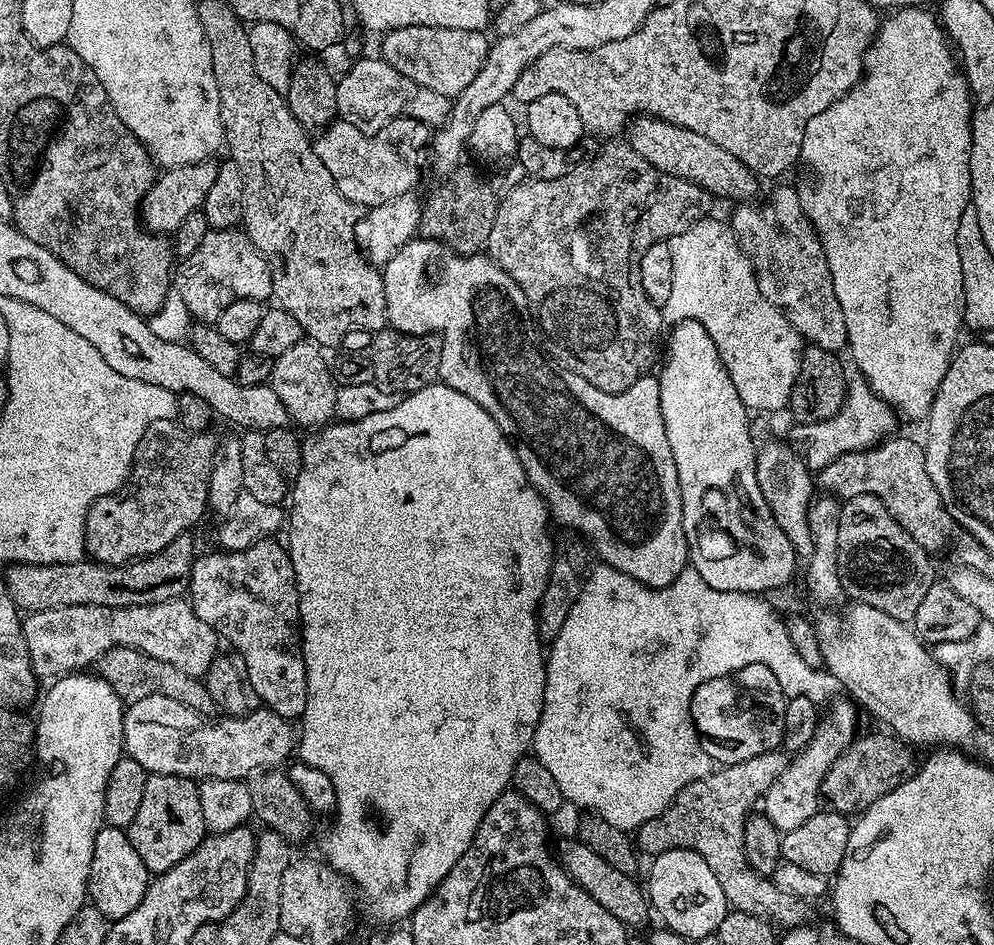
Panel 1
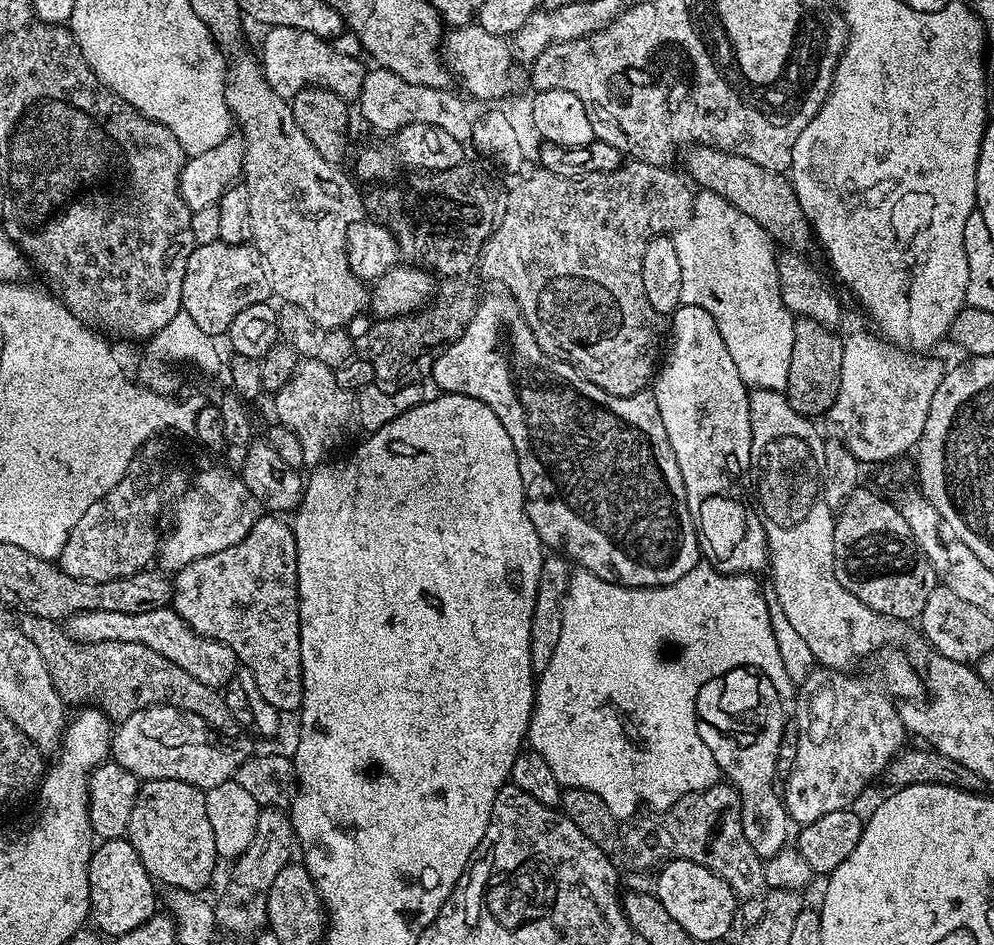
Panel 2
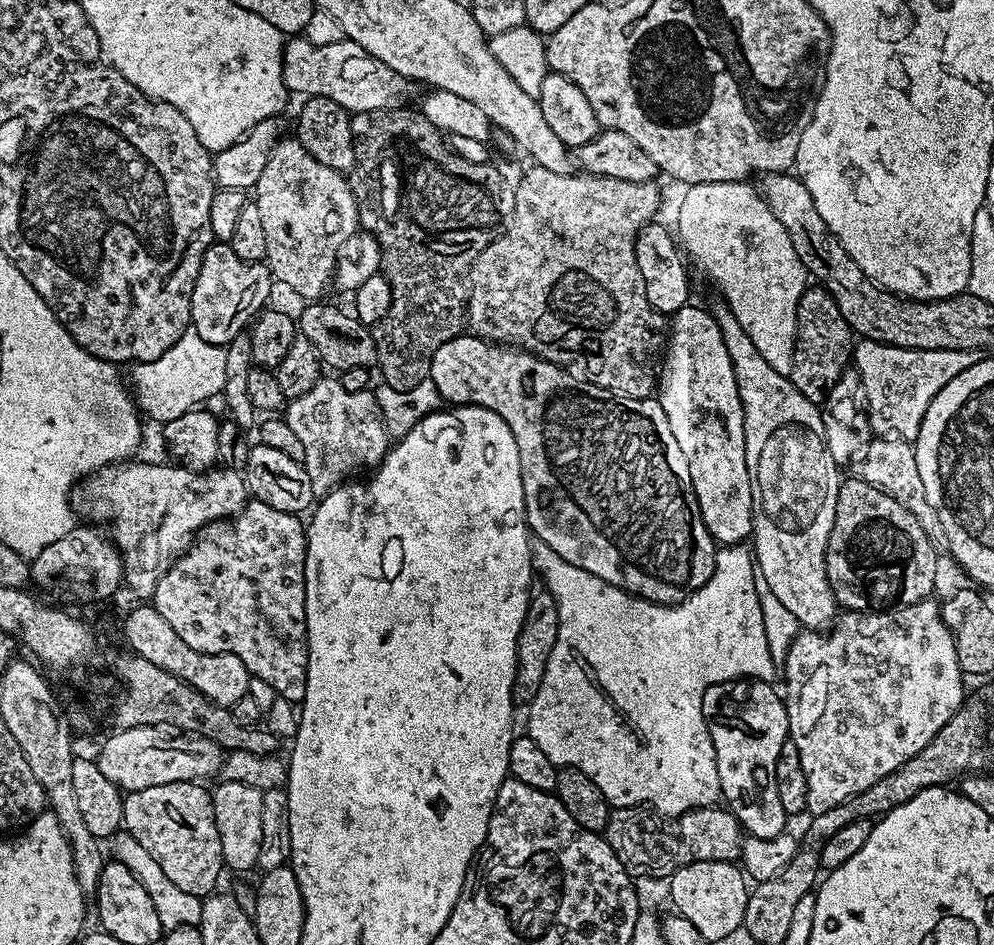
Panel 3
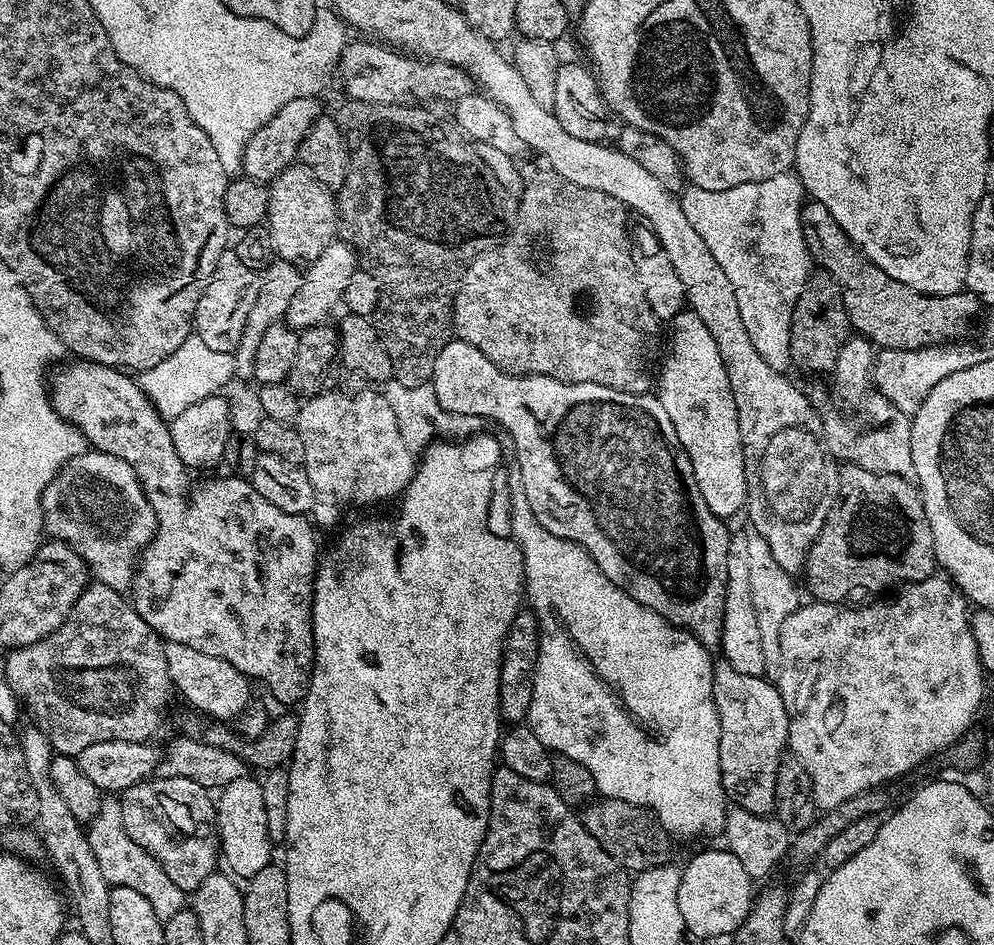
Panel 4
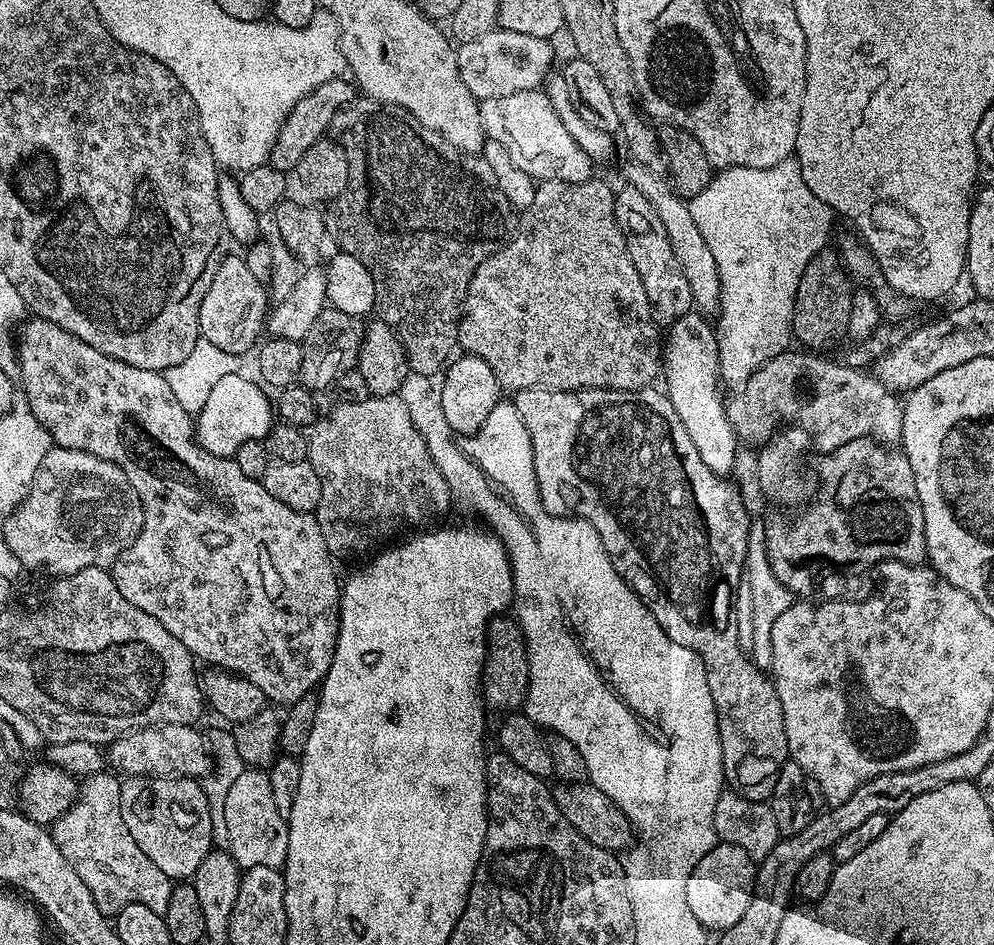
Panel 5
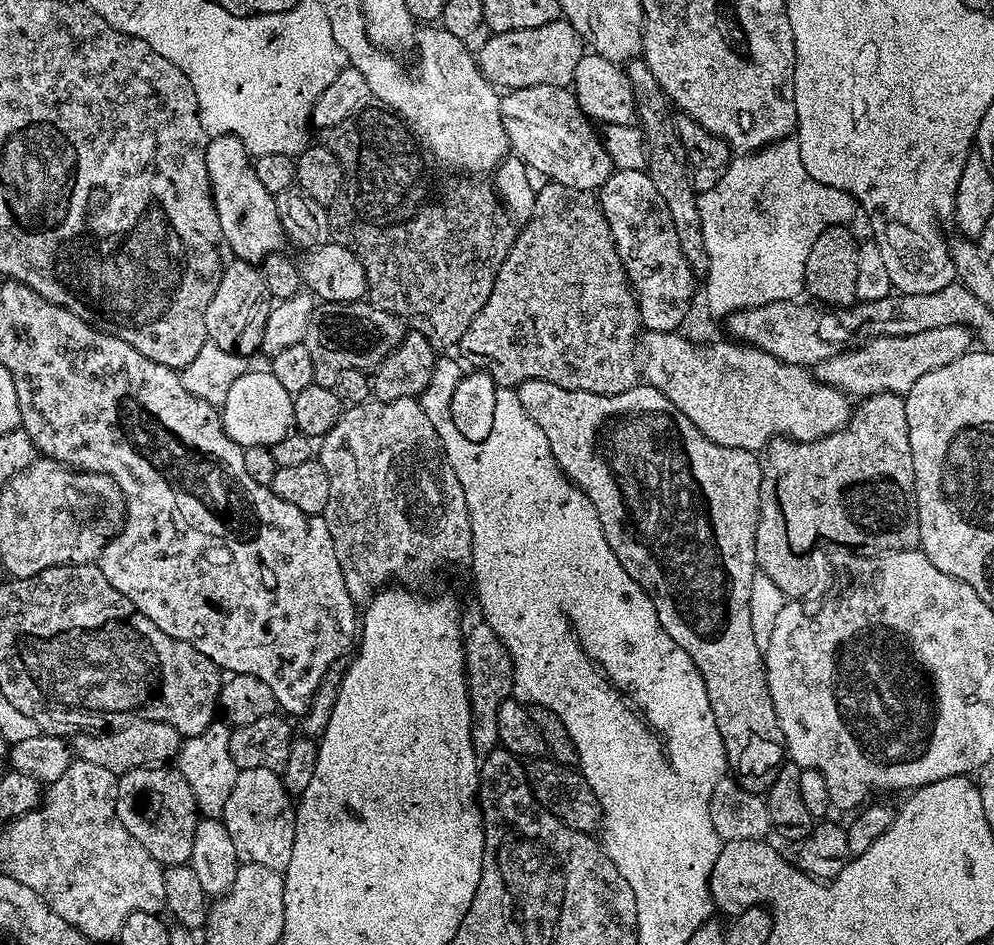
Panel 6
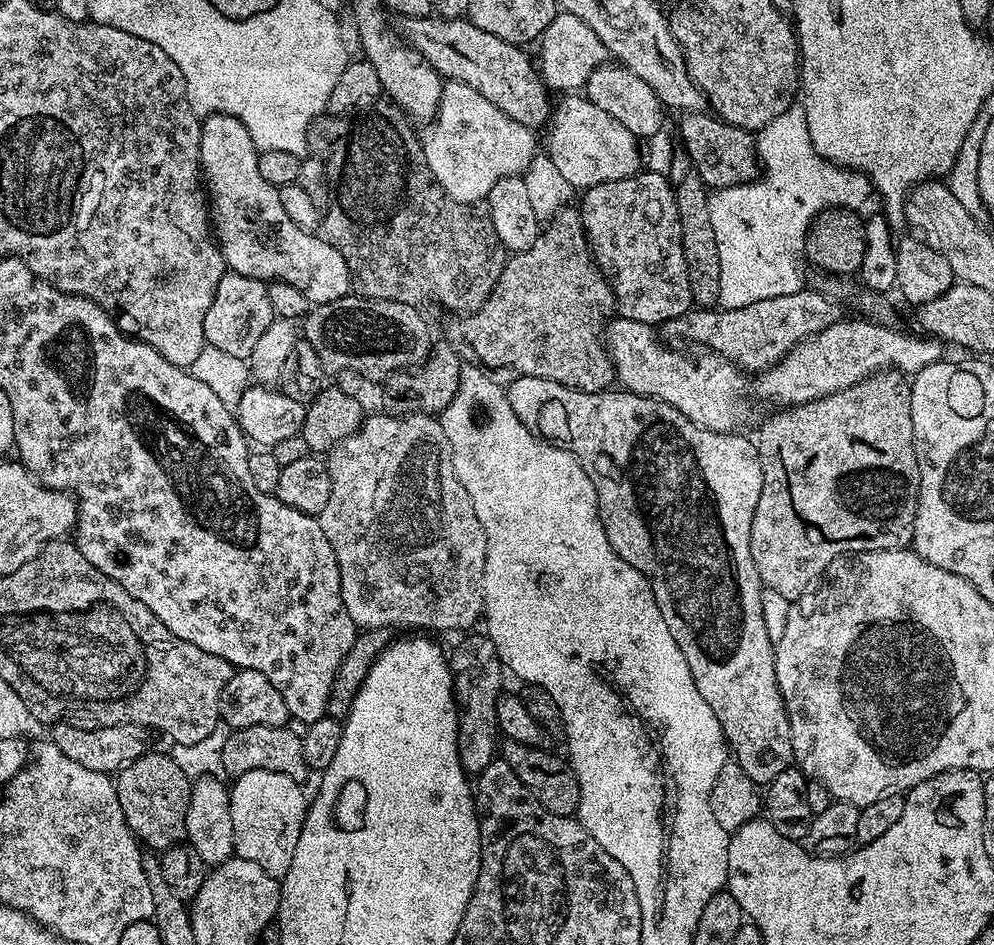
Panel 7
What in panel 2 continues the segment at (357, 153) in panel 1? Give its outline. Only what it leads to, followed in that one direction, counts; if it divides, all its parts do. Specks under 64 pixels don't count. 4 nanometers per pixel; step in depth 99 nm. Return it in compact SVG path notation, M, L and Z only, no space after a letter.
M407 124L402 126L387 138L380 138L377 144L368 144L356 156L355 175L364 180L380 180L376 182L388 182L395 172L403 168L408 170L423 170L425 172L441 172L450 170L454 166L465 163L465 145L451 134L446 134L438 126L429 124Z

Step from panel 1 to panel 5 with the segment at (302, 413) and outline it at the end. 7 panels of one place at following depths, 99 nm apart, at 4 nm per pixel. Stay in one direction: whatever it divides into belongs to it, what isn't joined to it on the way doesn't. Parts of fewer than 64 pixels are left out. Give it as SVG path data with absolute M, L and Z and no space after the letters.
M393 394L383 398L369 398L353 404L337 403L316 425L311 425L308 437L308 464L314 466L322 482L322 498L314 513L322 538L333 557L340 558L343 552L360 552L375 540L391 534L403 524L428 526L454 503L448 489L448 479L438 470L430 450L418 434L410 418L410 410Z

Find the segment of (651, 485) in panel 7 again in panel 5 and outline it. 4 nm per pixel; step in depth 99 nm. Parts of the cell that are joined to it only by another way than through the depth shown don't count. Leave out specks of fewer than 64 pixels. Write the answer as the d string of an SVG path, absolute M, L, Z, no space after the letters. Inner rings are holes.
M655 387L639 388L637 392L615 392L605 388L579 388L576 392L554 392L550 388L527 388L515 393L514 403L526 430L530 434L530 446L534 450L534 474L536 485L540 491L542 506L552 516L575 516L594 526L598 530L598 538L602 538L602 546L606 546L606 554L610 562L614 562L614 570L632 587L645 606L658 618L658 626L666 630L666 634L678 646L686 646L698 654L704 663L706 678L710 686L710 698L714 698L714 710L718 714L718 734L722 742L722 762L727 787L751 800L767 801L774 790L776 775L785 760L789 759L786 730L782 718L782 702L778 702L776 686L763 671L760 671L745 645L740 643L740 626L734 619L736 591L740 589L742 577L745 575L744 559L747 557L747 538L750 521L749 505L744 504L740 489L731 479L714 473L706 462L698 455L698 446L690 442L690 434L686 434L686 426L682 426L682 418L674 414L674 406L668 401L663 391L655 392ZM596 448L596 461L592 464L591 452Z

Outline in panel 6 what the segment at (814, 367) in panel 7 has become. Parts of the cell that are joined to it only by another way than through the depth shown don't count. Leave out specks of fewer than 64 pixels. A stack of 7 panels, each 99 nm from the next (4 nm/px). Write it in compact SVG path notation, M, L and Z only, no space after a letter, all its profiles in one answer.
M951 324L941 326L939 330L925 330L923 334L906 334L905 336L880 336L876 340L869 340L859 348L850 348L846 352L839 352L836 356L826 358L821 364L815 365L814 375L823 384L829 384L842 392L847 392L849 397L863 398L873 396L879 392L895 392L906 394L922 374L930 374L930 370L938 370L938 366L950 366L954 358L962 358L973 347L974 337L968 329Z

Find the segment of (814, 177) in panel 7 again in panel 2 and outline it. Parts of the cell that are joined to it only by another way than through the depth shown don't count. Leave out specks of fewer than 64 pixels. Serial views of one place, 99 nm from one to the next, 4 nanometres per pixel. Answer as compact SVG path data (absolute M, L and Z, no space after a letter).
M700 190L695 193L691 216L675 229L674 239L678 263L682 266L681 304L710 310L710 318L718 322L718 334L722 334L722 342L726 342L726 350L730 350L730 358L734 358L734 366L738 366L738 374L742 374L749 389L784 392L790 378L796 320L780 297L780 279L776 273L778 252L775 252L772 237L761 224L750 218L750 214L742 214L742 210L726 202L726 198Z

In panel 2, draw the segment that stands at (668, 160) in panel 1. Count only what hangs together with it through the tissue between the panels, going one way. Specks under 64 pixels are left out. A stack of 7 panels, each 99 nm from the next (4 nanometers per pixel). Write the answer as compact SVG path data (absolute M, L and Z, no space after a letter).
M692 146L687 152L683 171L697 189L718 194L726 198L726 202L738 206L742 214L750 214L750 218L761 224L777 245L785 244L788 247L785 249L796 254L809 251L807 248L814 244L814 233L806 214L802 214L802 206L798 206L798 198L787 175L771 172L750 162L750 158L742 158L738 154L717 148Z

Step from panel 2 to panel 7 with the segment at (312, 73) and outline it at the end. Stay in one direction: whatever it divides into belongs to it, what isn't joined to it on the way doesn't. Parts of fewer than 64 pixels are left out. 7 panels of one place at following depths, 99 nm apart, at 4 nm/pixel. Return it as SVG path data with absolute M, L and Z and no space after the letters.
M557 11L556 16L546 26L538 41L538 71L541 80L549 89L560 91L560 94L572 94L583 89L588 82L588 75L596 68L601 68L609 59L606 46L599 41L597 34L582 21L568 12Z

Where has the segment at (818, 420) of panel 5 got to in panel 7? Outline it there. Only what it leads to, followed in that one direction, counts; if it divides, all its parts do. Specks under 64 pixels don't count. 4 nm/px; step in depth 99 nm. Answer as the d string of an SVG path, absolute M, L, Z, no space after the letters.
M621 315L608 321L608 327L604 333L604 343L616 371L616 380L623 391L666 402L670 406L674 406L674 410L686 414L686 418L690 418L690 422L715 432L736 432L743 429L740 427L751 418L752 404L748 401L748 392L750 396L749 377L732 361L722 358L717 352L700 350L697 351L697 356L687 356L686 353L676 349L679 347L669 346L665 343L653 325L634 322Z

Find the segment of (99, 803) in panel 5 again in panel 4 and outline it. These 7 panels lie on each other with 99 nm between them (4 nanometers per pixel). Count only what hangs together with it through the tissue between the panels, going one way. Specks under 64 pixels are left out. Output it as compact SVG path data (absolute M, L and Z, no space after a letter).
M104 798L100 801L100 810L86 828L90 846L94 856L98 858L99 869L105 881L111 886L130 886L130 890L138 890L138 894L146 894L150 906L154 906L154 914L160 920L169 920L178 910L186 907L186 894L174 882L170 882L166 870L162 870L159 862L152 857L130 834L126 834L126 822L122 822L122 806L119 799Z

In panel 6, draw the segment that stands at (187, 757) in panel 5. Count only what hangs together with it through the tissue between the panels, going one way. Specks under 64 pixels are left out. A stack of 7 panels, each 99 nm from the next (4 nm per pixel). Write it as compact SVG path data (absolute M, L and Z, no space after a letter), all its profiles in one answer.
M131 720L129 724L121 724L115 730L80 730L71 737L70 747L75 759L94 762L94 766L102 766L115 772L129 772L135 768L164 766L177 759L182 737L174 726L166 722L153 720Z

